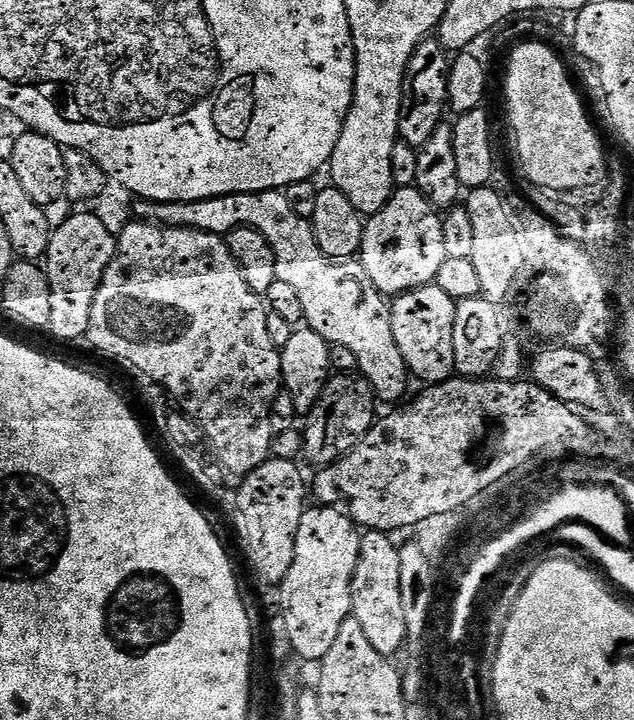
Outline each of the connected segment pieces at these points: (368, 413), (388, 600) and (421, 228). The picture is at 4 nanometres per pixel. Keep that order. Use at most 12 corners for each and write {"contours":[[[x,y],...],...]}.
{"contours":[[[361,376],[324,386],[302,432],[316,468],[335,464],[376,421]],[[360,537],[352,615],[378,654],[405,647],[400,548]],[[415,186],[367,217],[358,259],[389,298],[448,260],[441,213]]]}

